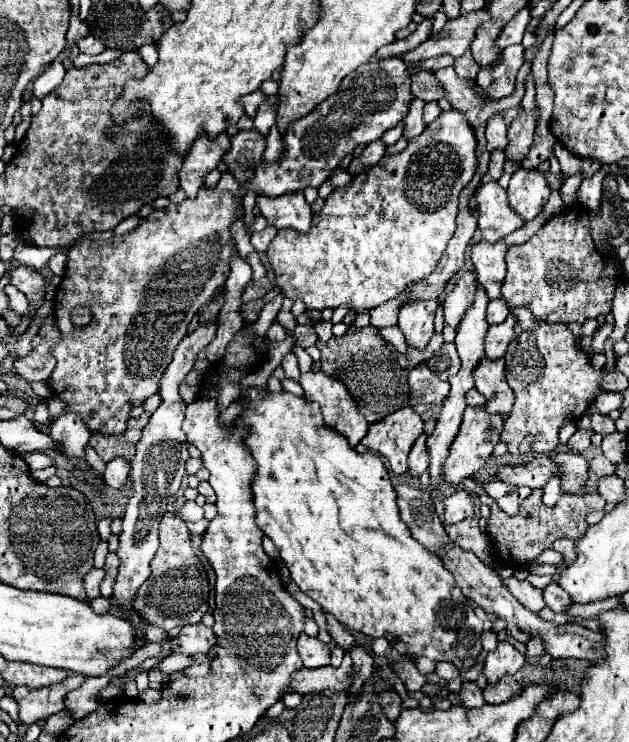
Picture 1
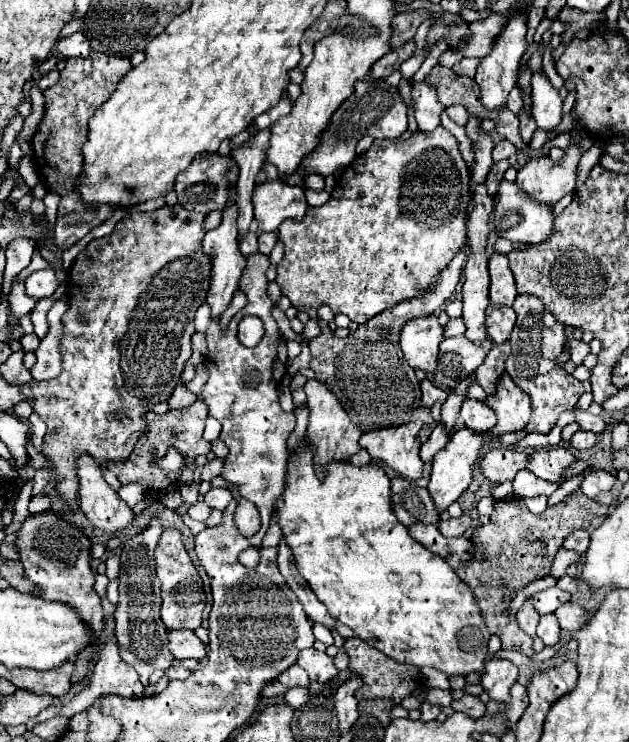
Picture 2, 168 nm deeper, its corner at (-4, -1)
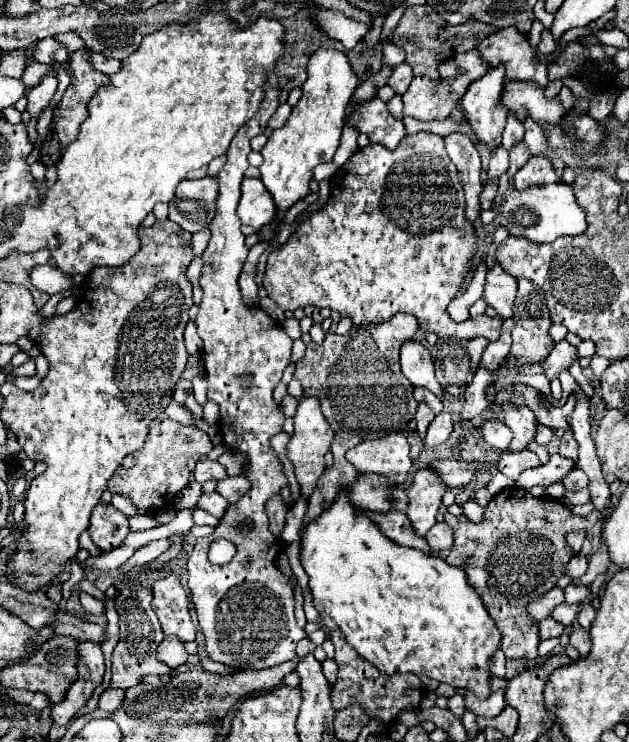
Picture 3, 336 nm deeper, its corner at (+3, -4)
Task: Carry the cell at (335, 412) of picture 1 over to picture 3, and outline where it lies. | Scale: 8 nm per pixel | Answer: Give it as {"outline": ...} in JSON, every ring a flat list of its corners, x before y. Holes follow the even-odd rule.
{"outline":[[307,394,301,396,301,400,297,404,297,412,293,416,293,422,295,422,295,432,293,432,291,440,289,440,287,452,289,452,289,460,295,464,295,476,297,476,299,484,301,484,301,492,303,492,305,498,309,498,311,492,315,490,315,486,317,486,319,476,325,470,325,454,329,452,335,430,327,424,325,416,321,414,319,400,315,396,307,396]]}

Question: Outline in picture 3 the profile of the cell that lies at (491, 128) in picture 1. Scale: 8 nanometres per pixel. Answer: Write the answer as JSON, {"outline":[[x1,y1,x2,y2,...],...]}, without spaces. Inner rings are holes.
{"outline":[[497,148,489,160,489,168,487,168,487,176,489,178,499,178,509,166,509,154,505,148]]}

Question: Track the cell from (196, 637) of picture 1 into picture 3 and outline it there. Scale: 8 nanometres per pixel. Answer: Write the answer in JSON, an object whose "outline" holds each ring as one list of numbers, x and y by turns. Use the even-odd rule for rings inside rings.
{"outline":[[165,636,165,640,157,648,157,660,165,662,169,668,177,668,185,664,189,654,185,652,185,644,177,636]]}

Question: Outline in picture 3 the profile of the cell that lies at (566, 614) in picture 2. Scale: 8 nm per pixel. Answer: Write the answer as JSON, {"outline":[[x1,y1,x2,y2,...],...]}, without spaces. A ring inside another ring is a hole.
{"outline":[[581,626,569,630,569,642,571,642,571,646,577,648,577,652,581,656,585,656,589,652,589,632,583,630]]}

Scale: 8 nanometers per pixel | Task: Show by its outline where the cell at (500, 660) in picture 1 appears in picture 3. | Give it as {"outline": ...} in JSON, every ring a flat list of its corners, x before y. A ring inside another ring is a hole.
{"outline":[[491,676,489,684,491,684,491,694,483,702,477,702,477,696,473,692,467,692,465,694,465,706,473,714,477,714,477,716,495,718,505,708,505,688,507,688,507,680,505,678]]}

